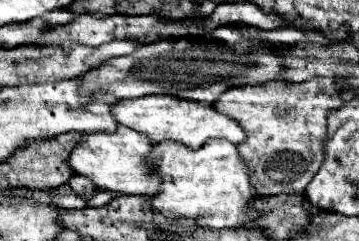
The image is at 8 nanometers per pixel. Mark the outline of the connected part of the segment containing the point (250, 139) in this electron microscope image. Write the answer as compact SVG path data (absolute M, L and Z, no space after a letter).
M317 76L313 80L301 84L289 84L283 80L269 80L255 86L235 86L225 90L213 104L215 110L229 116L231 120L239 122L247 132L243 144L237 144L239 156L251 168L251 186L255 188L255 196L275 196L275 194L299 194L305 192L307 184L317 174L319 166L323 164L323 142L327 132L327 112L337 110L343 100L337 94L335 82L331 78Z

